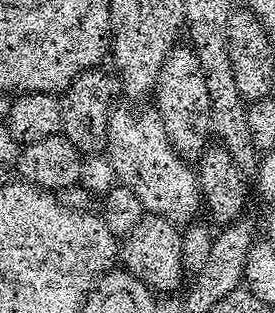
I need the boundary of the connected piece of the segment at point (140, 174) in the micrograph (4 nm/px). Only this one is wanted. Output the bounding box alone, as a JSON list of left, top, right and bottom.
[104,104,203,228]

